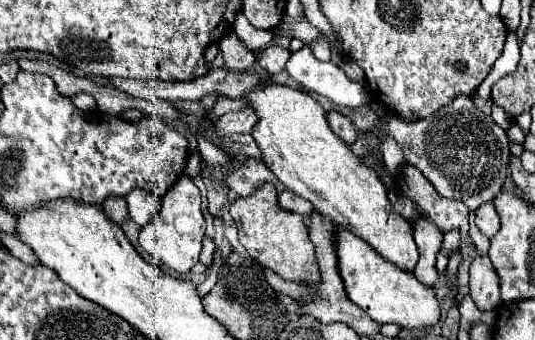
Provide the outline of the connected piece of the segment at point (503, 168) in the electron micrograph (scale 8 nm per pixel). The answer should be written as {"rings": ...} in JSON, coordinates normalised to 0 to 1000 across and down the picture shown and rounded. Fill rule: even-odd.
{"rings":[[[858,279],[824,326],[802,338],[802,350],[776,362],[757,362],[742,344],[712,356],[720,362],[720,403],[731,397],[742,409],[757,444],[757,474],[776,485],[809,538],[821,574],[858,585],[888,621],[903,597],[921,591],[921,579],[936,562],[951,485],[948,391],[914,338],[895,332],[880,285]]]}

